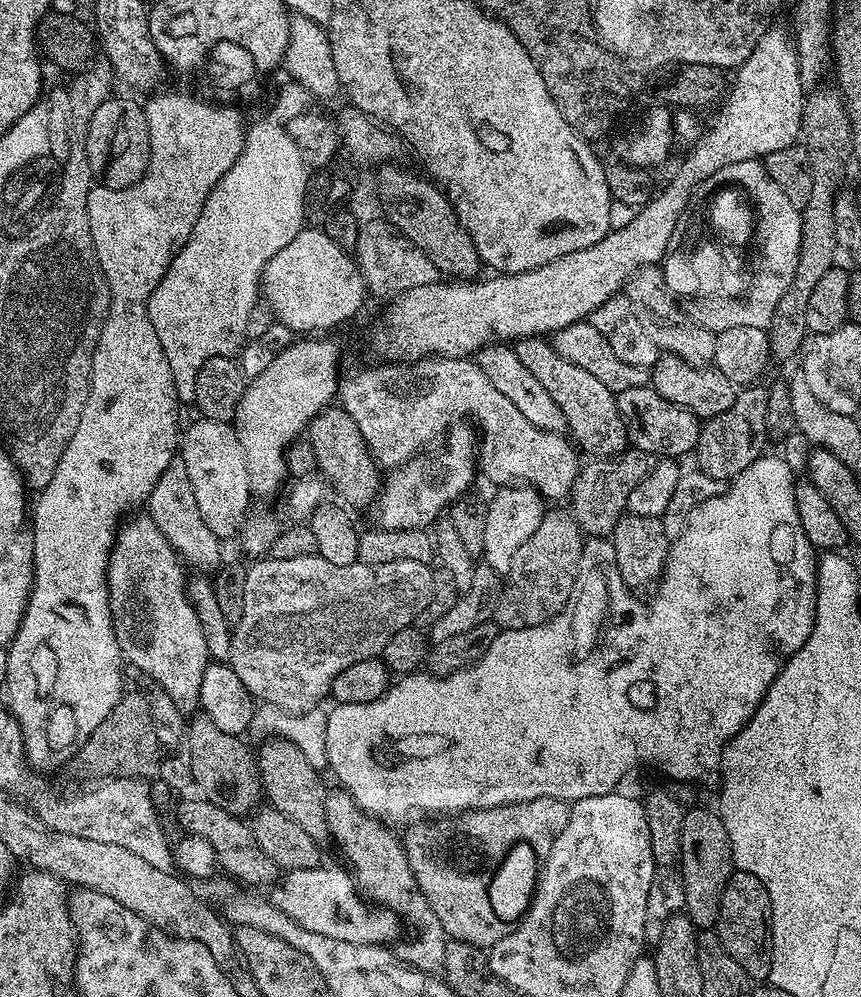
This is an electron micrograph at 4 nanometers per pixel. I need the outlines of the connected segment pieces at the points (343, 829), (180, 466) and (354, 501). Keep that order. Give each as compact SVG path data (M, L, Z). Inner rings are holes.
M341 788L329 789L324 795L324 809L329 837L348 860L351 873L359 885L366 884L375 903L412 924L416 936L413 942L399 941L393 945L393 952L398 959L419 972L439 973L443 969L447 934L434 914L428 900L418 886L409 860L405 858L403 843L387 825L381 821L369 820L353 802L348 792Z
M179 454L173 456L170 465L166 466L162 476L154 484L146 507L146 514L155 522L177 555L186 562L188 560L198 568L212 568L219 562L221 541L202 520L198 502L195 501L194 488L190 485L186 462L182 461Z
M339 406L321 409L309 421L307 436L308 444L312 447L312 456L316 459L317 466L324 471L323 479L330 485L331 491L333 488L349 509L364 508L367 504L369 507L380 494L382 476L379 476L381 473L364 444L358 426L344 413L344 409Z

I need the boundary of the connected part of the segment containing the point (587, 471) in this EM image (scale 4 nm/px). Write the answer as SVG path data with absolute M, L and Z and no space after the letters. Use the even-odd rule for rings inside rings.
M629 446L618 455L599 457L579 469L568 495L570 511L582 532L592 538L606 538L625 511L627 498L652 467L651 455L635 446Z

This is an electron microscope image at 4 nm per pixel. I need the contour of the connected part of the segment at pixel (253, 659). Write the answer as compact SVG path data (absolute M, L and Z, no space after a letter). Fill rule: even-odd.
M284 554L280 556L284 564L271 564L268 558L260 558L256 560L260 568L255 568L253 563L249 563L242 578L247 580L248 588L252 588L252 592L248 592L248 600L256 600L256 604L252 604L252 608L248 608L248 620L244 620L244 628L233 627L231 629L232 641L226 660L232 665L234 674L238 674L238 678L242 678L242 686L246 686L246 690L253 698L265 704L278 706L284 712L309 712L312 708L317 707L321 703L320 699L331 693L334 678L338 674L342 674L342 670L346 670L346 666L354 666L354 662L379 657L384 651L386 642L390 642L390 638L394 638L394 634L398 634L398 630L413 627L415 620L412 619L423 613L424 607L428 605L428 596L432 593L433 569L427 568L429 565L423 560L395 560L381 564L357 562L346 566L334 566L334 562L326 562L326 558L322 558L319 554L311 555ZM304 576L308 576L308 584L292 584L292 580L304 580ZM320 576L336 576L336 584L328 584L328 580L324 580L324 584L320 584Z

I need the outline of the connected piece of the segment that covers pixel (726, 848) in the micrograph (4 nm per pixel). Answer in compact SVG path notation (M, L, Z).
M691 807L685 811L680 835L678 872L684 884L683 911L690 918L690 922L698 930L715 929L721 923L720 903L726 899L726 882L734 876L730 834L726 834L726 826L719 811Z

